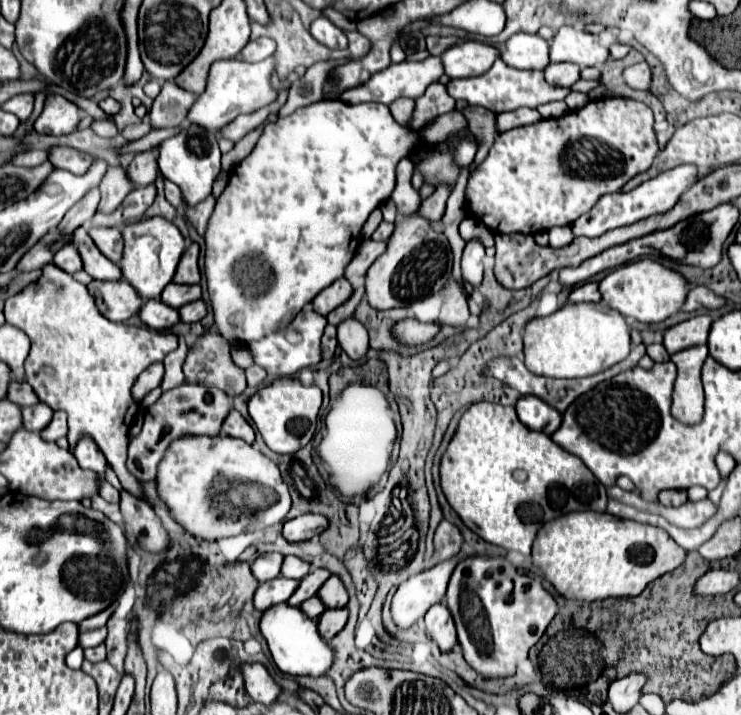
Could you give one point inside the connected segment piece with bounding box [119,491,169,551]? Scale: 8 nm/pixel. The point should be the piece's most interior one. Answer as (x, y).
(140, 520)

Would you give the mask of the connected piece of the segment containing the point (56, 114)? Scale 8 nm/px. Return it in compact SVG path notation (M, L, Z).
M47 95L43 113L35 119L33 127L37 133L45 135L69 135L77 131L81 123L81 111L75 103L67 101L63 95Z

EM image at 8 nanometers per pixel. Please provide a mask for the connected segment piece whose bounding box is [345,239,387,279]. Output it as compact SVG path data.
M371 239L363 241L361 247L357 249L355 257L353 257L351 263L347 265L345 277L347 277L347 279L355 279L355 277L365 279L365 275L367 275L369 267L373 265L373 261L385 251L385 245L387 245L387 243L377 243L377 241L371 241Z

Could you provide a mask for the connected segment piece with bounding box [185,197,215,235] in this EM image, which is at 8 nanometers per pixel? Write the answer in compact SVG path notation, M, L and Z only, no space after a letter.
M207 197L203 203L199 203L199 205L195 205L195 207L191 207L191 209L185 211L187 219L189 219L191 225L197 229L199 235L205 233L207 223L209 223L211 213L213 213L213 207L215 207L215 199L213 199L213 197Z

